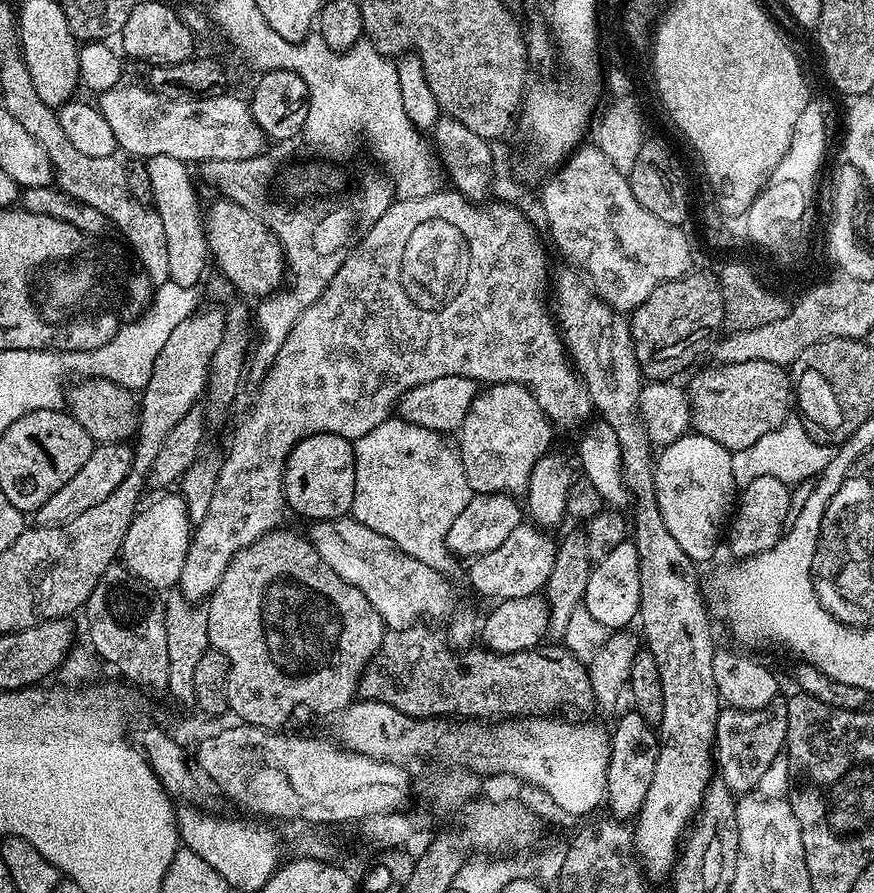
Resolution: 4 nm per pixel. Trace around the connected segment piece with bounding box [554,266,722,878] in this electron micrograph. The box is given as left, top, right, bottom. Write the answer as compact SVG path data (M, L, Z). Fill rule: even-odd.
M564 266L568 268L555 269L554 272L554 300L556 296L556 308L554 304L554 319L559 327L564 347L571 359L572 366L576 370L576 375L580 377L581 382L586 386L586 390L592 399L592 407L598 413L599 419L605 424L609 424L614 430L614 434L618 434L618 442L620 443L620 457L622 458L624 485L628 487L630 497L630 539L634 542L634 546L638 550L638 574L640 575L640 614L639 623L644 623L644 636L648 639L646 644L647 651L654 654L654 662L658 662L658 670L660 671L660 681L662 682L662 694L664 701L662 702L662 722L658 725L658 758L654 766L654 782L650 782L650 790L646 794L646 802L642 802L642 810L636 815L634 821L635 835L635 854L642 865L643 871L649 877L664 876L666 877L673 871L676 864L677 855L681 850L682 841L688 832L690 825L696 818L696 813L700 809L700 804L704 800L704 792L714 779L714 752L713 748L716 743L716 720L722 711L722 701L718 694L718 686L714 686L714 654L718 650L717 645L712 645L712 624L708 621L710 617L710 608L706 603L705 593L700 592L700 584L696 581L697 565L693 563L690 557L683 552L682 547L674 542L674 537L666 530L662 514L659 512L658 498L655 490L655 467L654 467L654 448L648 439L648 429L640 415L640 394L642 391L642 373L638 366L638 358L634 354L634 346L632 345L632 326L629 317L625 313L614 310L607 304L591 283L575 267Z

